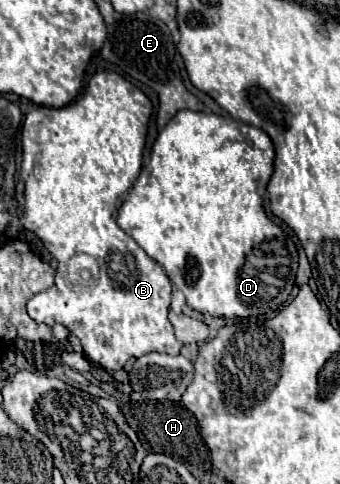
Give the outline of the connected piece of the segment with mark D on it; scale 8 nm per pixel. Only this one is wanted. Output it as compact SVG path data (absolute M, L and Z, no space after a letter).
M180 110L158 134L150 162L126 192L118 226L158 262L192 310L220 318L276 312L290 296L298 252L262 208L274 146L256 126Z

